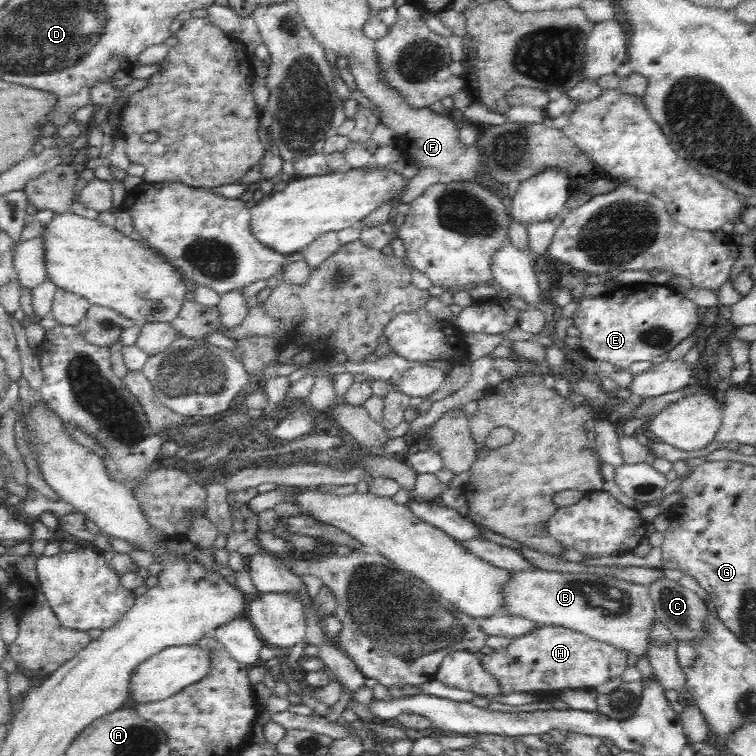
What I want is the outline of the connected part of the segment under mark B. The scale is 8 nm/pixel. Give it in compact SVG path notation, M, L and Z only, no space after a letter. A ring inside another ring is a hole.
M542 569L529 570L529 571L518 571L511 572L511 579L505 586L505 599L506 599L506 614L509 615L520 615L521 617L528 618L532 622L535 622L541 626L561 626L562 628L573 630L585 634L586 636L597 640L598 642L606 643L607 645L613 646L618 650L624 651L626 656L634 656L634 658L640 660L641 658L649 658L647 654L649 649L649 634L652 625L656 622L654 602L649 595L649 588L646 586L640 586L638 584L632 584L623 580L615 579L614 577L602 577L602 575L592 573L563 573L563 572L552 572Z

